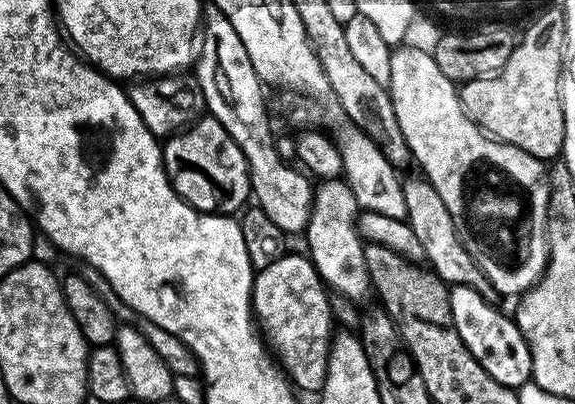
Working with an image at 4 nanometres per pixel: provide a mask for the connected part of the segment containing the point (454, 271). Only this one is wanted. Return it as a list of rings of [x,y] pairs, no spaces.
[[[414,173],[410,179],[406,178],[402,182],[403,201],[407,205],[405,219],[415,236],[419,237],[419,242],[423,245],[425,254],[424,262],[436,273],[446,285],[458,287],[467,285],[473,287],[485,299],[492,300],[495,292],[489,283],[489,278],[479,269],[479,265],[467,253],[463,241],[457,232],[455,221],[451,213],[447,213],[447,205],[443,205],[443,197],[435,193],[435,185],[431,185],[428,179],[420,174]]]

